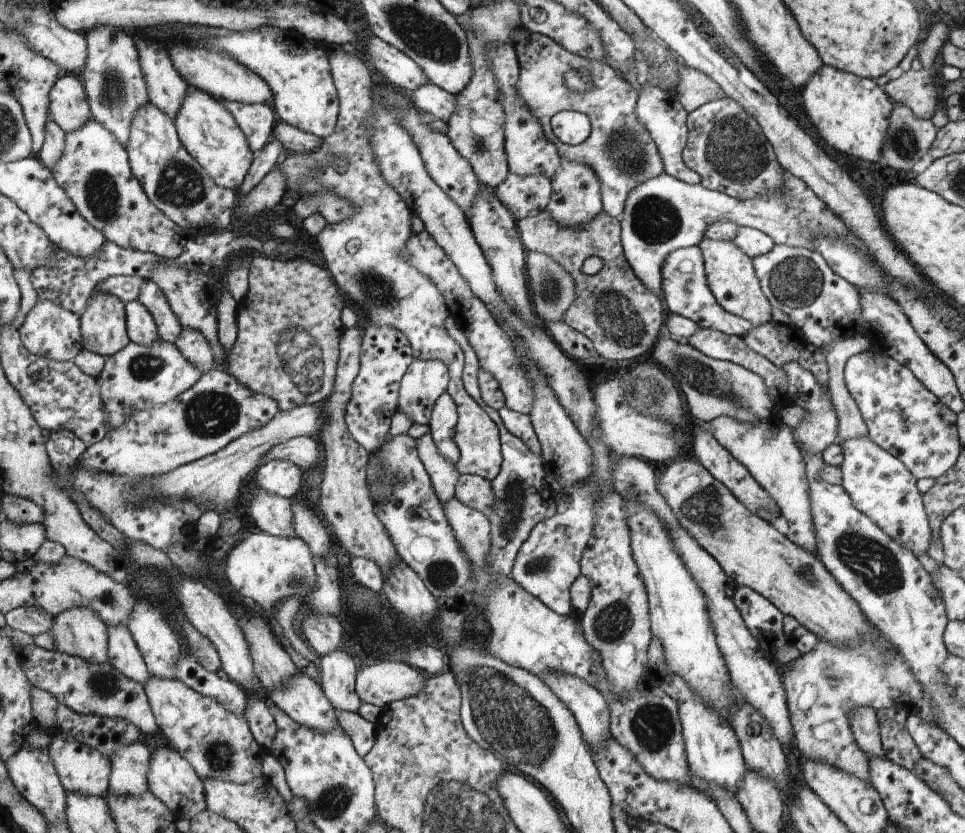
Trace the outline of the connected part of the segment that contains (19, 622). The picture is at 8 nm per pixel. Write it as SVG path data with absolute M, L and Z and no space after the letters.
M18 607L5 614L5 620L14 630L27 632L32 636L50 632L54 617L42 607Z

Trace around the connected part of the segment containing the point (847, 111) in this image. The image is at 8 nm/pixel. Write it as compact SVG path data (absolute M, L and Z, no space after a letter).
M824 64L809 78L801 94L807 117L832 148L866 162L882 162L882 150L895 105L882 86L873 79Z

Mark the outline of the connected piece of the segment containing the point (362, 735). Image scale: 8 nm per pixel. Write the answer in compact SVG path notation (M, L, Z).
M336 710L340 728L348 734L361 756L366 756L376 740L375 723L364 720L358 713Z

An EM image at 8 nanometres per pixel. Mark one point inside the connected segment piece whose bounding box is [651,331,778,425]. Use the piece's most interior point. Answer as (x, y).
(725, 388)

